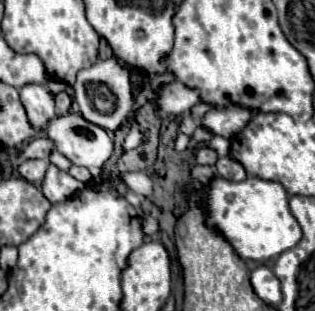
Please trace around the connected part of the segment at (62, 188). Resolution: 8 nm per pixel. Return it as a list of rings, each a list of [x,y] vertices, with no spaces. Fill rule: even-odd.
[[[50,164],[42,182],[42,194],[50,200],[50,204],[58,204],[58,202],[68,200],[78,190],[82,190],[82,186],[84,184],[72,178],[68,172],[62,172]]]

